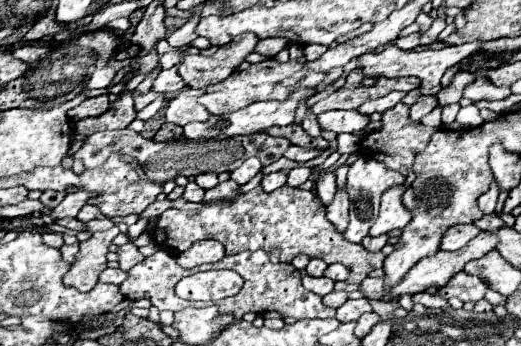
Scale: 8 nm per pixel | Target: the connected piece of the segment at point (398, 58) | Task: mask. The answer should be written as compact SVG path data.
M500 39L496 41L474 41L474 43L466 43L466 45L460 45L460 47L444 47L440 51L402 51L398 49L396 45L392 47L386 47L384 51L380 53L366 53L362 57L358 57L358 67L362 69L364 77L390 77L390 79L400 79L400 77L418 77L422 79L424 83L424 93L422 95L438 95L442 85L440 85L440 79L444 75L444 71L456 63L460 63L464 57L472 55L472 53L478 53L482 49L488 49L488 51L500 51Z

